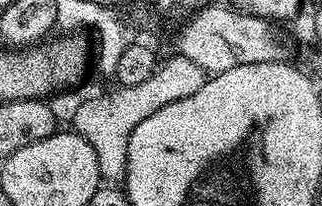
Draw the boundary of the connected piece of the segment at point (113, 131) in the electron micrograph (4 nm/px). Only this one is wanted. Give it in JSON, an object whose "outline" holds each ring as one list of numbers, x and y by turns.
{"outline":[[172,54,168,61,161,63,144,82,132,87,113,87,114,90,96,96,89,95,76,111,71,127,80,137,93,147,98,157,101,177,108,182,123,181,126,168,126,150,129,148,130,134,138,123,150,117,162,106,170,106,170,102,178,102,182,98,190,98,194,90,204,85,205,72,190,58]]}

